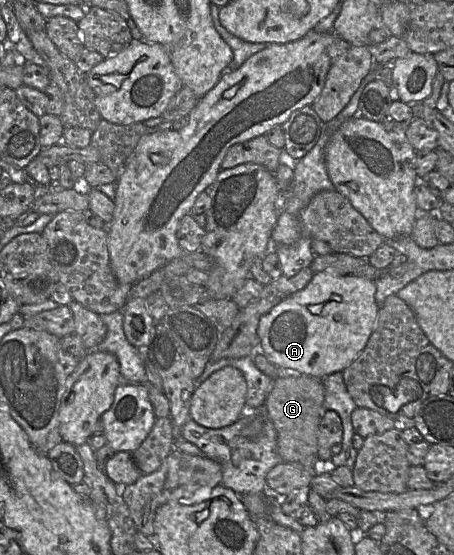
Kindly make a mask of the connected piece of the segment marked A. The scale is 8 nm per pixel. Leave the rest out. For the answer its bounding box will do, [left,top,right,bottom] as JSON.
[259,272,379,378]

